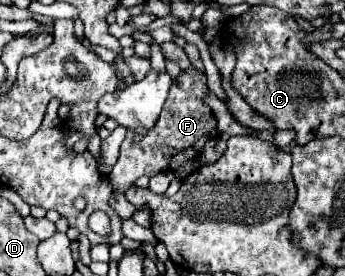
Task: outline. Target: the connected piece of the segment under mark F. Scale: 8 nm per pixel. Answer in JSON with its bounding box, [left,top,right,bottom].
[108,68,218,194]

